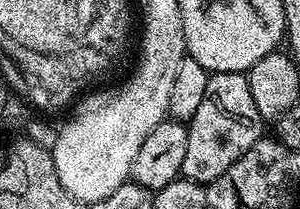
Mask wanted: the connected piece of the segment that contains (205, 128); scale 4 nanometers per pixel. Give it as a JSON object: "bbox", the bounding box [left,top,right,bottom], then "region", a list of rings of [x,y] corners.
{"bbox":[181,71,266,183],"region":[[[217,71],[209,74],[206,97],[202,97],[198,113],[187,120],[186,126],[186,157],[182,161],[181,176],[195,183],[209,183],[222,177],[222,173],[226,173],[226,169],[230,169],[230,165],[234,165],[234,161],[250,149],[250,145],[262,138],[266,121],[254,106],[254,97],[250,97],[247,74],[242,71]]]}

